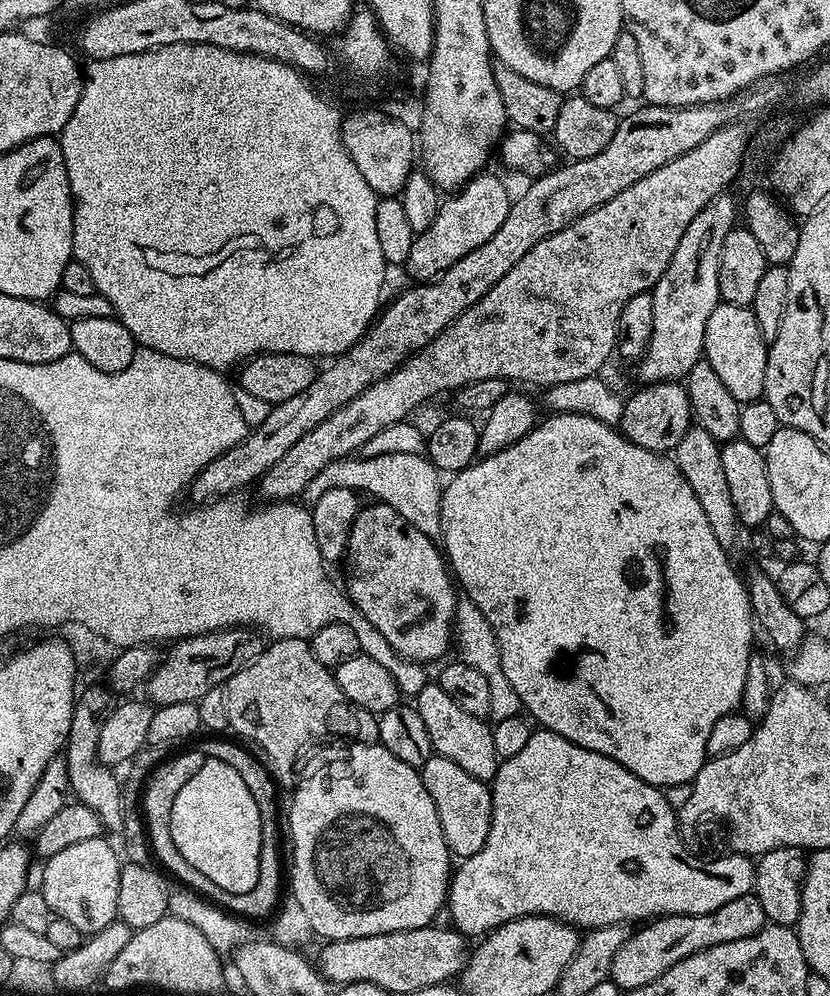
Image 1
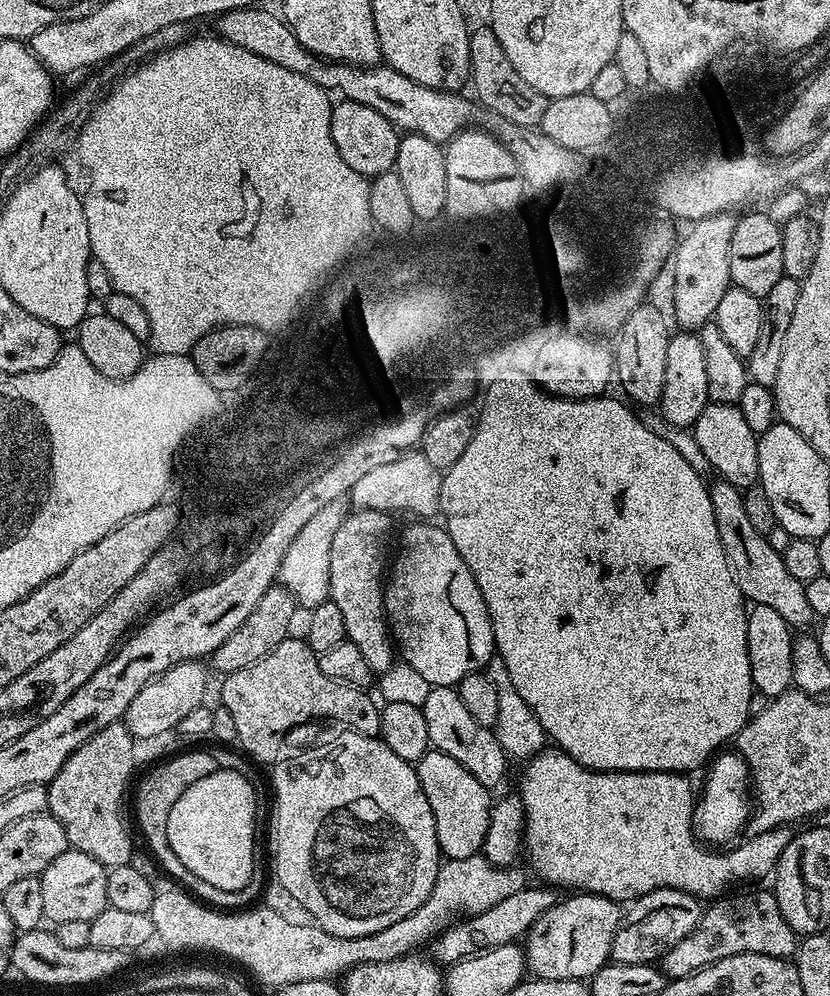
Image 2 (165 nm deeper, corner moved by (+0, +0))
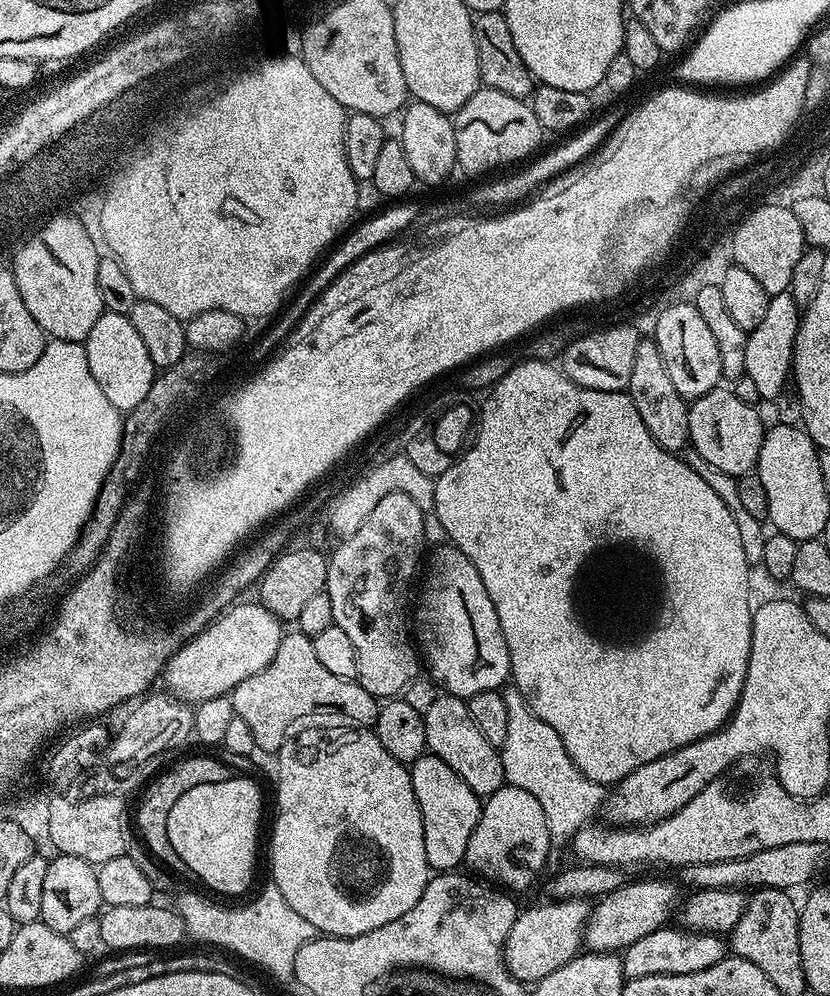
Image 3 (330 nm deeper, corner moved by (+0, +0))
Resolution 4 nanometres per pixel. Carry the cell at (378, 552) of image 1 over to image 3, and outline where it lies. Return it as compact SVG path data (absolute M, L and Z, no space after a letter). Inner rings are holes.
M444 542L430 556L426 560L428 577L424 580L420 601L416 604L416 620L414 616L414 640L423 667L424 664L428 667L427 675L449 696L467 698L482 694L482 690L503 689L512 670L510 654L506 650L506 638L502 638L502 626L498 622L494 602L490 602L490 594L486 594L486 586L482 586L482 577L478 575L478 570L474 570L474 562L470 562L462 550L452 547L448 542Z

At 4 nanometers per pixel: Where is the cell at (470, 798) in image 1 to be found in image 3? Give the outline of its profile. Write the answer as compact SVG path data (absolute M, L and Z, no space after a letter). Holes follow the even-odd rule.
M425 754L418 757L412 761L410 771L414 782L414 798L418 798L418 810L422 810L422 830L426 838L428 867L437 873L459 869L465 863L466 846L469 845L471 835L478 826L481 797L476 796L474 790L470 790L470 786L466 786L466 782L462 782L462 778L458 778L458 774L454 774L454 770L450 770L450 766L446 766L446 762L442 762L442 758L437 756Z

